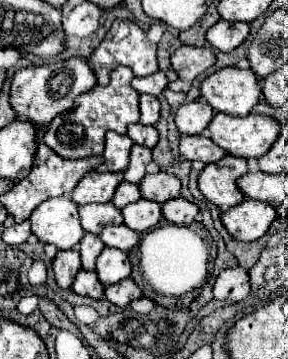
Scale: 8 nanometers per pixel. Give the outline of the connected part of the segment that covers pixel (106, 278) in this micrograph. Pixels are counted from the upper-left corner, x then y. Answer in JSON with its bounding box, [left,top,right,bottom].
[95,248,131,286]

